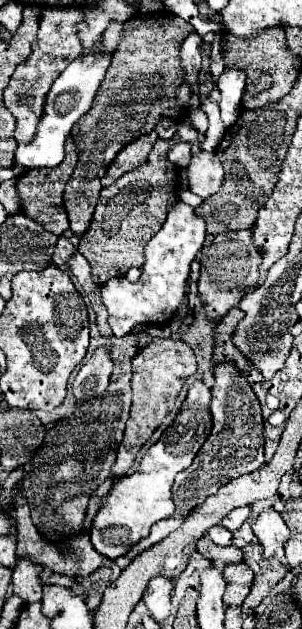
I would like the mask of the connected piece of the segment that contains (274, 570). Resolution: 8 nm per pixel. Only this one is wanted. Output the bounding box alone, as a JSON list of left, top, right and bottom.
[244,543,286,609]

